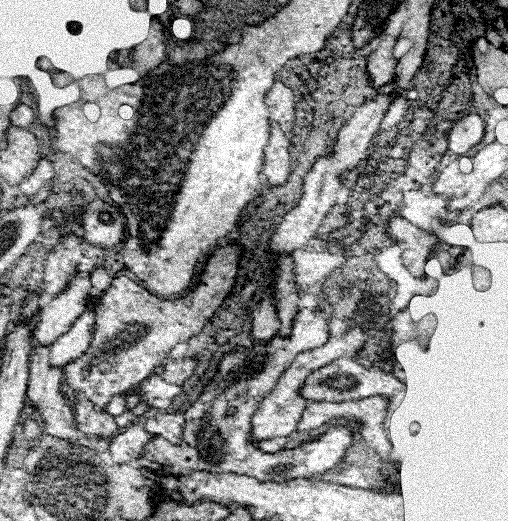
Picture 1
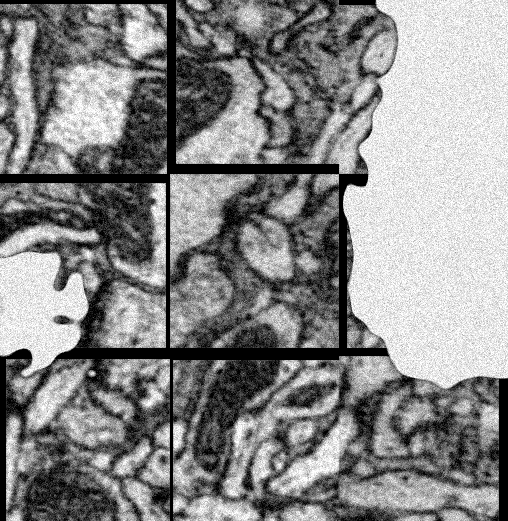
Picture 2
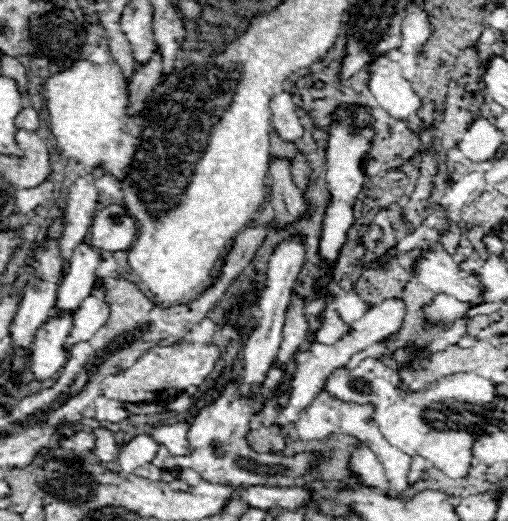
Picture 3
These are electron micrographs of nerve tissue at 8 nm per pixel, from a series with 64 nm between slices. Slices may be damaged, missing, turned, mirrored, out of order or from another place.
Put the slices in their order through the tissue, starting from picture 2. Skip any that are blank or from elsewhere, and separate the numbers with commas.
2, 1, 3

